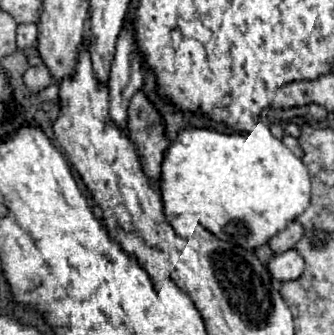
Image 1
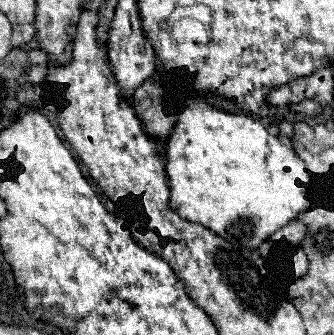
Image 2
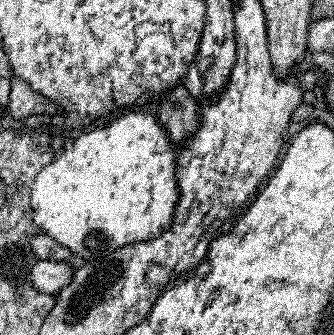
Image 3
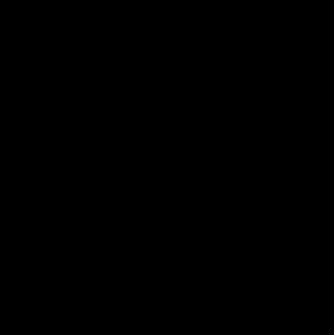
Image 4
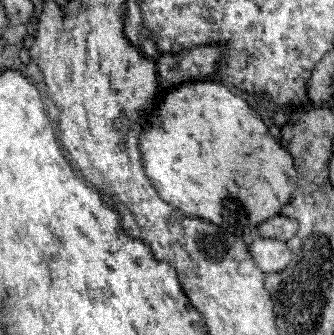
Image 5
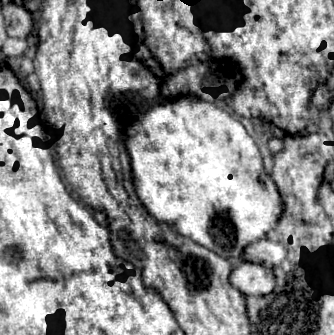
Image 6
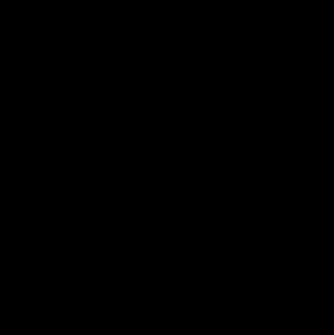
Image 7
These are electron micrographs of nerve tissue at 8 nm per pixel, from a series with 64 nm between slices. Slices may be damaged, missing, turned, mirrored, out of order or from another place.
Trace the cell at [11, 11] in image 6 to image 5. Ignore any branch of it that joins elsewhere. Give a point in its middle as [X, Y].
[20, 10]

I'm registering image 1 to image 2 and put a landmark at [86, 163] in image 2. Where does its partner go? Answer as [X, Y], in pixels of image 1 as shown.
[77, 167]

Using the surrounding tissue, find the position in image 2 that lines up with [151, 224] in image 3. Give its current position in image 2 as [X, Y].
[184, 204]

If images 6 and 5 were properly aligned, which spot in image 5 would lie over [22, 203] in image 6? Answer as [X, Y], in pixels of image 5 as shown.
[29, 188]

